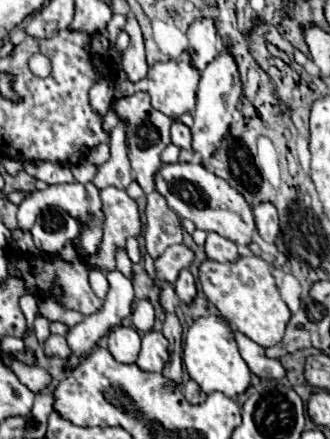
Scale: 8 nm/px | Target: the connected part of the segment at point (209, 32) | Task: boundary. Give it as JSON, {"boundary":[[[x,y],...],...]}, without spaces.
{"boundary":[[[208,17],[194,19],[188,27],[188,39],[190,39],[188,53],[192,55],[194,67],[202,71],[220,51],[220,39],[214,19]]]}

